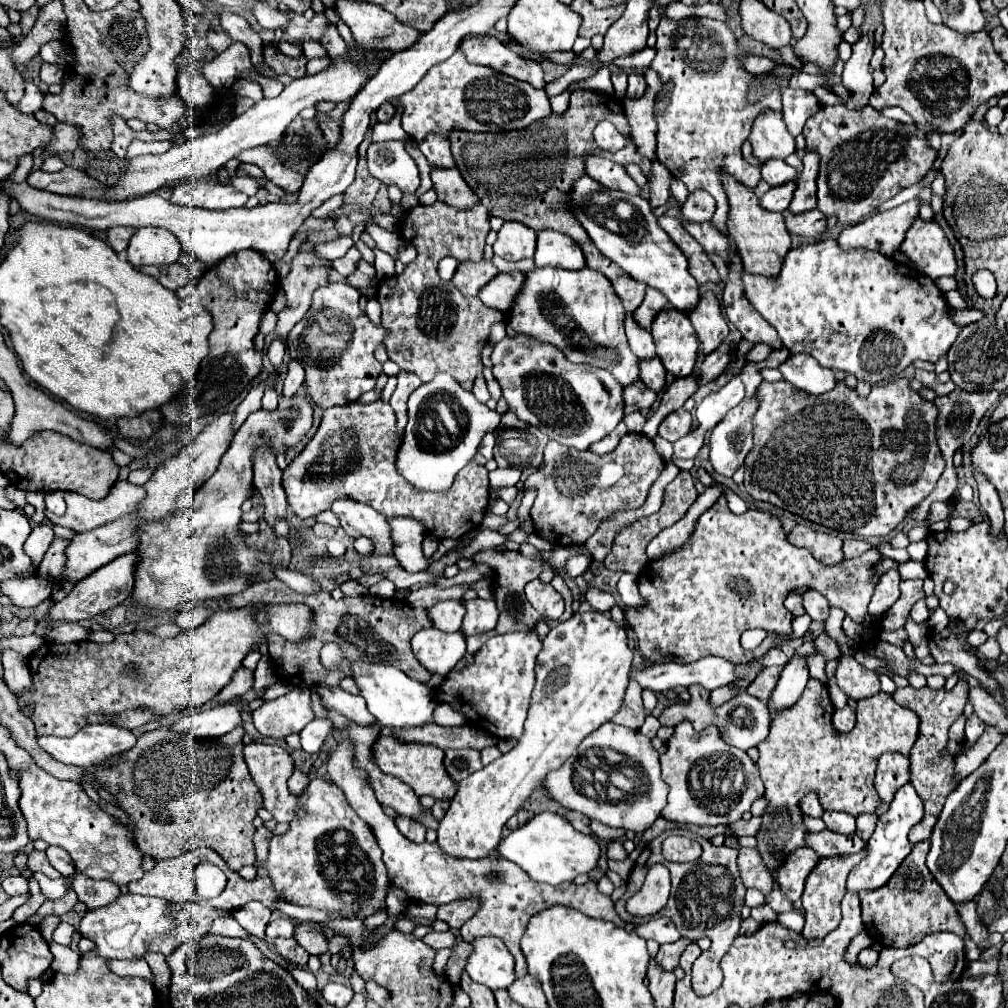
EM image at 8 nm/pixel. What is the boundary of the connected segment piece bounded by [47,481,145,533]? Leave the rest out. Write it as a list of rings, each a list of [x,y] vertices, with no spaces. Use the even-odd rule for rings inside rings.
[[[119,481],[113,485],[111,493],[105,499],[93,501],[79,493],[67,493],[67,513],[63,517],[55,517],[47,513],[47,517],[63,527],[73,529],[75,533],[87,531],[87,527],[99,527],[109,521],[115,521],[139,505],[139,501],[145,497],[143,487],[131,485],[129,481]]]

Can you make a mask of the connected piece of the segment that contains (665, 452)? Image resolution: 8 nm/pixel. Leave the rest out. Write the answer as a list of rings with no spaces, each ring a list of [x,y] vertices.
[[[655,437],[653,439],[653,443],[655,443],[655,449],[659,451],[659,455],[665,459],[665,461],[671,461],[671,457],[673,457],[673,445],[669,443],[669,441],[665,441],[663,437]]]

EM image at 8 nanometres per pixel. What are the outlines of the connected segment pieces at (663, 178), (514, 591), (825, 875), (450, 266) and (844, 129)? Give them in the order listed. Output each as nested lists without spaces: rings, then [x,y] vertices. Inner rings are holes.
[[[655,161],[653,163],[653,175],[649,177],[651,191],[649,191],[649,205],[653,209],[663,207],[669,199],[669,183],[671,183],[671,173],[669,169],[663,167],[663,163]]]
[[[483,549],[473,555],[473,561],[487,561],[491,569],[495,571],[495,595],[497,595],[497,609],[499,609],[499,621],[495,627],[497,635],[513,633],[513,631],[531,631],[535,629],[535,621],[539,621],[539,613],[531,607],[531,603],[525,599],[523,587],[535,579],[535,575],[541,573],[541,563],[537,559],[529,559],[517,551],[505,551],[499,553],[495,549]]]
[[[863,847],[855,855],[827,857],[827,859],[821,859],[819,865],[811,871],[811,875],[807,877],[807,883],[805,883],[805,891],[803,891],[803,909],[805,909],[803,935],[805,935],[805,939],[823,939],[823,937],[827,937],[831,931],[835,931],[839,927],[839,921],[841,921],[841,899],[845,895],[847,873],[865,855],[867,855],[867,847]]]
[[[443,257],[439,261],[439,275],[443,281],[449,281],[453,275],[455,275],[455,269],[457,269],[459,261],[455,257]]]
[[[843,105],[821,107],[811,121],[807,121],[803,129],[803,137],[807,141],[807,151],[817,151],[819,157],[819,175],[817,175],[817,209],[825,213],[825,217],[835,215],[841,223],[857,223],[869,213],[873,213],[881,203],[897,195],[901,189],[919,183],[933,167],[937,159],[937,151],[929,145],[927,137],[913,125],[905,125],[883,117],[873,107],[865,107],[861,111],[843,109]],[[823,127],[835,127],[833,135],[823,133]]]

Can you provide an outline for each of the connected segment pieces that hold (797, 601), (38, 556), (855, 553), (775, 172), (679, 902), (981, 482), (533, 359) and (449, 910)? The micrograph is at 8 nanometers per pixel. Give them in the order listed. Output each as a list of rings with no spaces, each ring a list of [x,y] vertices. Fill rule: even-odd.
[[[791,593],[791,595],[787,595],[787,599],[785,599],[785,607],[787,607],[795,617],[799,617],[799,615],[805,613],[805,609],[803,609],[803,599],[801,599],[799,593]]]
[[[35,527],[35,529],[31,531],[31,535],[29,535],[27,543],[25,543],[25,551],[27,551],[27,555],[33,559],[35,565],[43,559],[43,555],[45,555],[45,551],[49,549],[53,537],[55,537],[55,535],[53,535],[53,529],[51,529],[51,527]]]
[[[845,539],[843,543],[843,551],[845,551],[845,559],[853,559],[853,557],[859,557],[863,555],[865,551],[869,551],[871,545],[867,541],[861,541],[861,539]]]
[[[781,159],[765,161],[765,165],[761,167],[761,173],[763,173],[763,181],[767,181],[771,187],[779,187],[783,183],[797,181],[797,175],[799,175],[791,165],[787,165]]]
[[[685,829],[665,831],[663,835],[653,839],[649,845],[645,845],[639,859],[635,861],[635,867],[633,867],[629,879],[627,879],[627,891],[615,905],[615,909],[617,909],[617,913],[623,921],[627,921],[627,923],[633,921],[633,915],[629,915],[625,911],[625,903],[627,903],[629,897],[633,897],[641,889],[649,867],[655,865],[655,863],[665,865],[671,873],[671,897],[669,897],[669,903],[665,905],[665,909],[659,911],[659,915],[665,915],[665,917],[673,919],[679,933],[687,939],[701,939],[701,937],[711,939],[711,949],[701,953],[701,957],[695,963],[695,993],[697,995],[709,995],[723,981],[723,973],[719,969],[719,959],[723,957],[723,953],[727,953],[729,945],[733,943],[733,939],[739,933],[741,907],[745,903],[745,887],[741,883],[739,869],[737,869],[737,849],[735,847],[725,847],[725,845],[715,847],[707,839],[703,839],[703,837],[699,837],[691,831],[685,831]],[[669,835],[687,835],[687,837],[695,839],[703,847],[701,857],[693,863],[671,863],[671,861],[667,861],[661,855],[661,843]]]
[[[975,471],[973,477],[977,481],[981,507],[987,515],[987,519],[991,521],[991,533],[999,535],[1003,531],[1003,507],[1001,507],[1001,501],[999,501],[999,495],[995,493],[995,487],[991,485],[991,481],[987,481],[987,477],[983,477],[983,473]]]
[[[505,337],[495,345],[491,361],[493,375],[511,411],[565,447],[587,451],[623,419],[623,387],[613,375],[585,363],[575,365],[553,345],[537,343],[529,337]],[[521,341],[525,341],[523,349],[519,347]]]
[[[463,899],[463,901],[453,901],[447,905],[441,905],[437,911],[437,919],[449,923],[451,929],[459,929],[467,919],[471,919],[479,909],[479,901],[475,899]]]

